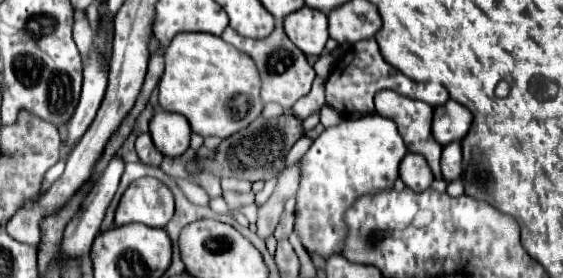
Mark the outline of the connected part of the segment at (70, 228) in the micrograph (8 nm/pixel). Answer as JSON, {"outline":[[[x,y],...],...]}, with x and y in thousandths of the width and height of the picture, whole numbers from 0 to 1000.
{"outline":[[[204,550],[190,608],[169,658],[165,687],[147,723],[144,759],[130,781],[130,795],[115,824],[108,896],[119,924],[155,924],[158,917],[162,874],[169,845],[176,838],[187,752],[208,687],[218,608],[222,608],[222,579]]]}

